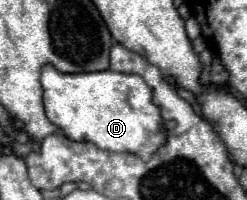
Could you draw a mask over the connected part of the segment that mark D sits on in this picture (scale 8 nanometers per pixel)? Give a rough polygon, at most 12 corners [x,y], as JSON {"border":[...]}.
{"border":[[46,64],[46,118],[148,160],[166,128],[136,74]]}

